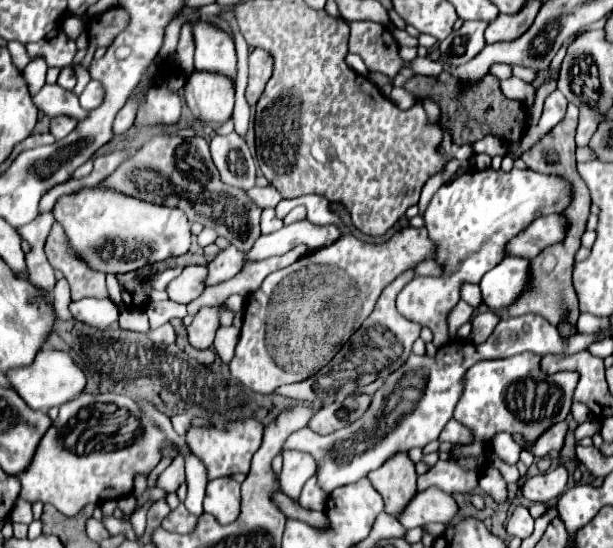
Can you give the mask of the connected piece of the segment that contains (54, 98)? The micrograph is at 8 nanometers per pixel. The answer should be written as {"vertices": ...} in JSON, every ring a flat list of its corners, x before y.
{"vertices":[[44,84,42,90,32,100,38,106,38,110,48,114,50,118,60,116,60,114,72,116,72,118,78,118,78,120,86,118,86,110,80,108,78,96,72,94,70,90,64,90,58,84]]}

